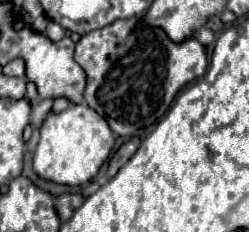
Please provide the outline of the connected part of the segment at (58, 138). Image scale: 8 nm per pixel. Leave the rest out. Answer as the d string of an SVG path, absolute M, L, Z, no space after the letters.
M72 104L60 114L50 114L40 128L40 142L34 152L34 172L50 182L80 186L90 182L114 148L114 132L108 122L92 112L88 104Z

